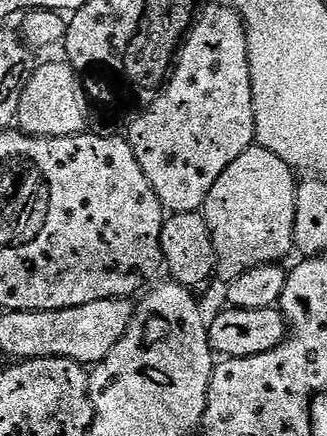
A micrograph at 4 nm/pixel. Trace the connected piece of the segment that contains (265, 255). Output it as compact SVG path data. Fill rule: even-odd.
M257 144L250 146L212 184L212 192L208 192L206 202L200 213L206 217L208 232L212 232L212 244L216 248L217 277L223 278L223 283L229 284L236 276L248 272L257 266L269 262L281 263L282 258L292 254L294 250L294 225L296 224L296 192L298 182L295 171L280 156L268 152Z

